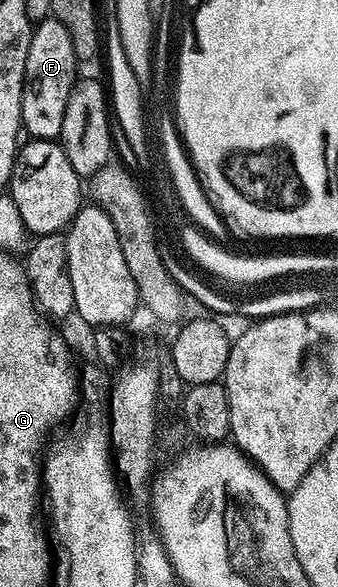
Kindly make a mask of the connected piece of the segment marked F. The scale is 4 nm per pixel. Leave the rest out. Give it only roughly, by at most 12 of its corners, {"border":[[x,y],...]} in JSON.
{"border":[[35,23],[26,52],[20,125],[59,139],[78,77],[68,29]]}

